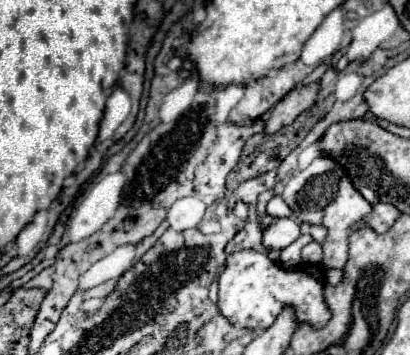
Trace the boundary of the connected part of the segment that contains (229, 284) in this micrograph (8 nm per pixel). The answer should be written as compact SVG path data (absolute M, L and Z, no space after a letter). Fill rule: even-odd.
M252 249L232 253L226 259L226 269L218 277L218 307L234 327L268 329L284 305L296 309L298 321L310 321L312 325L324 325L330 317L322 301L322 283L314 281L306 269L282 269L266 253L254 253Z

